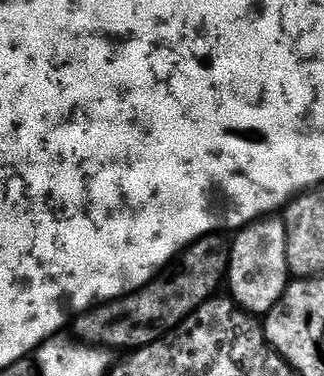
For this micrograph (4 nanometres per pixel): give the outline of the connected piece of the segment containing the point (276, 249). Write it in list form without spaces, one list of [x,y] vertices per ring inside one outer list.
[[[265,216],[233,235],[230,247],[230,269],[228,271],[229,297],[249,314],[265,316],[284,296],[292,281],[288,268],[288,240],[286,224],[281,217]]]

